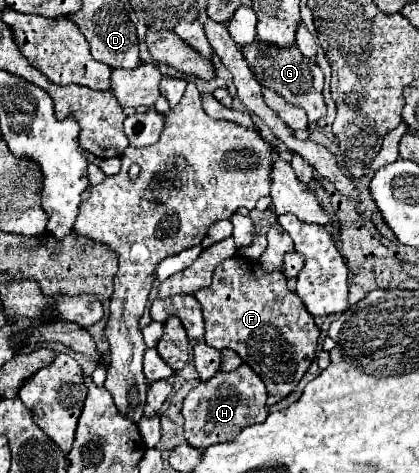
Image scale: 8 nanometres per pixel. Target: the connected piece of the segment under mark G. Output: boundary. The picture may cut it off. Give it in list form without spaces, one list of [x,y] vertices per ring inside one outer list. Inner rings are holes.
[[[256,40],[250,46],[244,46],[242,52],[244,52],[244,58],[246,58],[250,70],[254,70],[254,76],[258,78],[258,82],[264,88],[278,92],[288,104],[302,108],[308,114],[310,126],[314,126],[320,118],[326,116],[326,106],[322,100],[324,74],[322,74],[320,66],[316,62],[304,58],[296,46],[292,46],[290,50],[278,50],[274,46],[262,46],[262,42]]]

